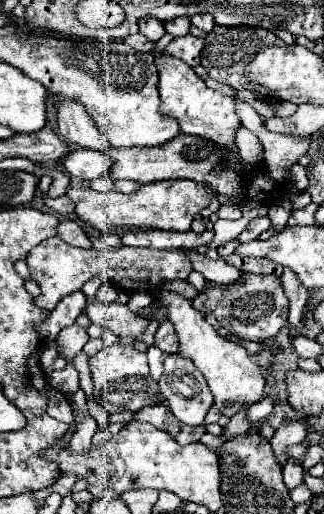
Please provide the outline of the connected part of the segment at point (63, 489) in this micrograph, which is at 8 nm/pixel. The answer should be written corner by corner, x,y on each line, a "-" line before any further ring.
59,476
59,480
51,488
41,490
41,498
47,498
51,492
59,492
61,496
69,496
75,480
77,480
77,476

